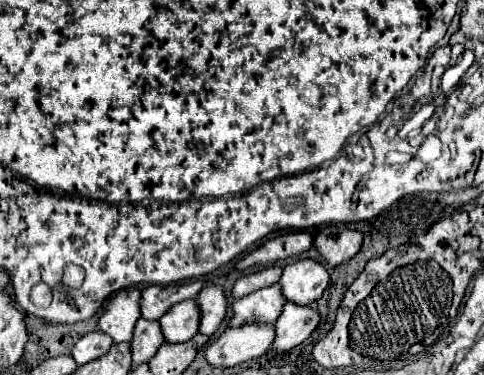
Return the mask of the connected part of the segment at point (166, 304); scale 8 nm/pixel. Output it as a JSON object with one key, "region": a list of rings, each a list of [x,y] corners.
{"region":[[[189,281],[183,285],[173,283],[167,287],[149,285],[143,289],[141,295],[141,313],[145,319],[161,319],[167,313],[167,309],[171,309],[175,303],[195,299],[203,287],[203,281]]]}

